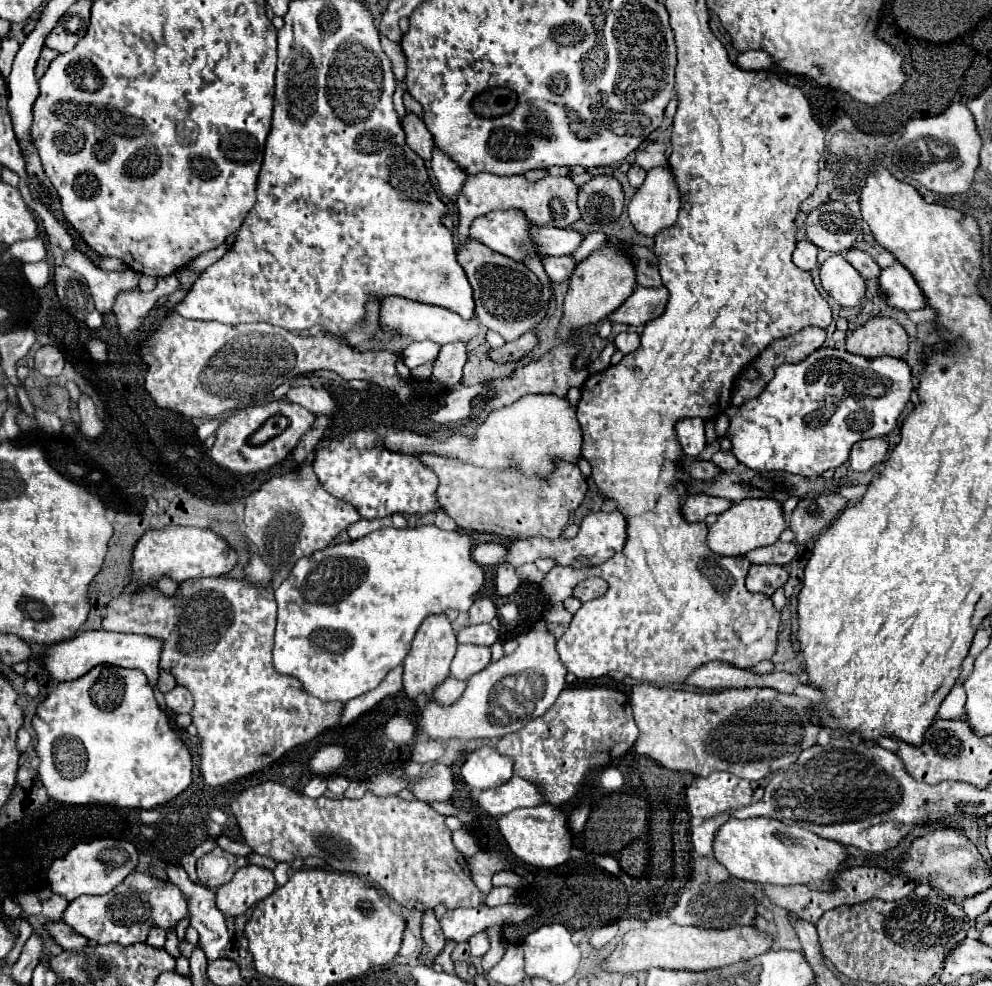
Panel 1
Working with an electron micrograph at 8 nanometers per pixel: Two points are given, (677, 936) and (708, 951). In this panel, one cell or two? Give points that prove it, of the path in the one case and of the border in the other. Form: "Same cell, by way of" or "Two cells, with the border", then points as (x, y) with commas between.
Same cell, by way of (693, 945)

